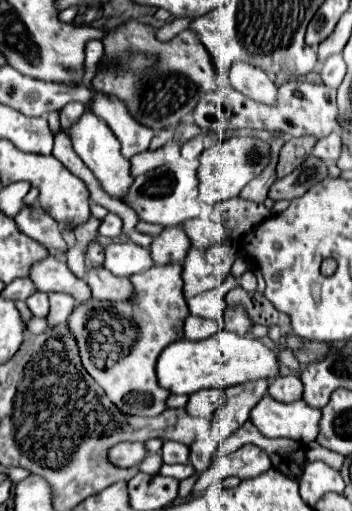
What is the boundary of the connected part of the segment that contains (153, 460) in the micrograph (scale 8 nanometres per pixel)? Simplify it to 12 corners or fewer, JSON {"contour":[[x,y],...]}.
{"contour":[[148,454],[138,468],[156,474],[164,460],[160,454]]}

